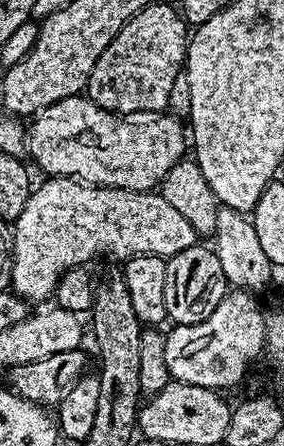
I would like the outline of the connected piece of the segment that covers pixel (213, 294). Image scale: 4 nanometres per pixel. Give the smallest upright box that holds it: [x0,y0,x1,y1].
[164,245,228,325]

